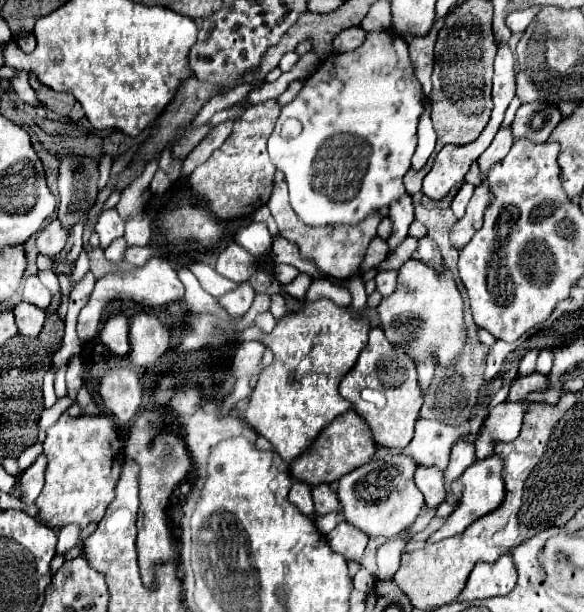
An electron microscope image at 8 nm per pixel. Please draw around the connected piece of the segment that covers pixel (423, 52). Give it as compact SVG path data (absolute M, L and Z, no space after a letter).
M441 18L437 21L433 28L432 33L428 37L418 37L410 41L410 57L414 63L414 71L418 75L418 81L424 85L424 94L428 101L432 92L432 75L434 69L434 45L436 43L436 35L444 27L445 20Z

